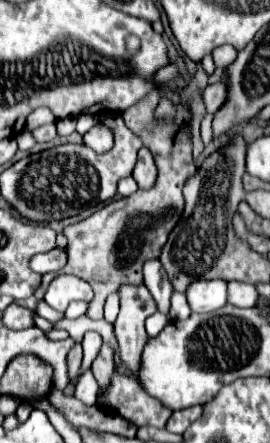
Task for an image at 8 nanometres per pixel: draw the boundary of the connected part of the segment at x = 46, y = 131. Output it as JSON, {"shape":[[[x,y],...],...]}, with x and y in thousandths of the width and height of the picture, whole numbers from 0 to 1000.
{"shape":[[[163,280],[133,293],[119,293],[119,302],[126,302],[133,321],[185,321],[185,316],[207,312],[207,284],[200,280]]]}

